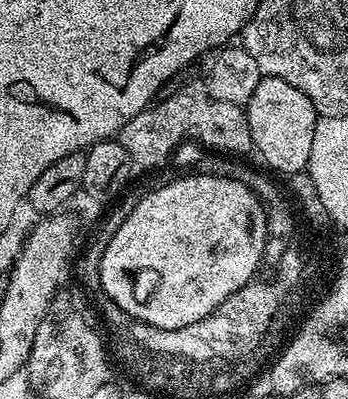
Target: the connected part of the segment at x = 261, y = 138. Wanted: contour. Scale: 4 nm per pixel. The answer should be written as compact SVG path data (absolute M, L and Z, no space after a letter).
M263 77L260 78L257 89L253 89L245 110L251 141L254 150L259 150L260 157L283 175L306 172L317 120L311 99L305 97L301 89L293 89L289 81Z

